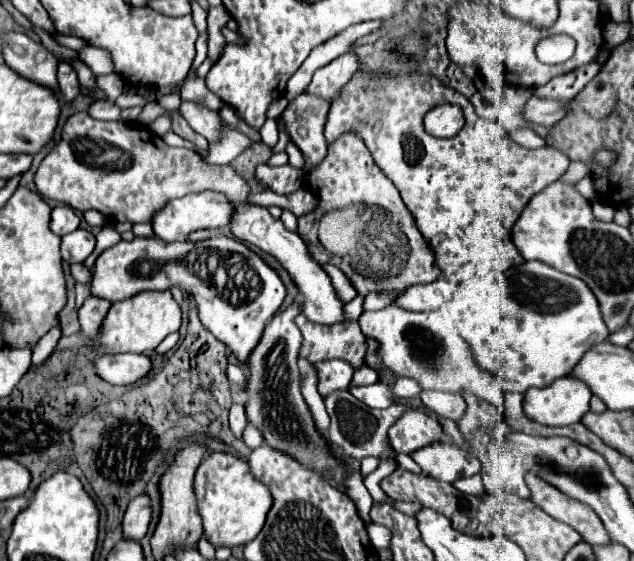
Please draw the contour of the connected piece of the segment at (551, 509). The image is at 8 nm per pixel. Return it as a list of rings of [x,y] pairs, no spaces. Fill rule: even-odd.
[[[534,474],[526,476],[526,484],[532,492],[530,498],[534,498],[534,504],[538,504],[554,520],[572,526],[576,532],[580,532],[580,536],[588,544],[608,544],[610,542],[600,518],[594,516],[594,510],[590,506],[578,500],[570,500],[558,488],[550,486],[548,482],[540,480]]]

